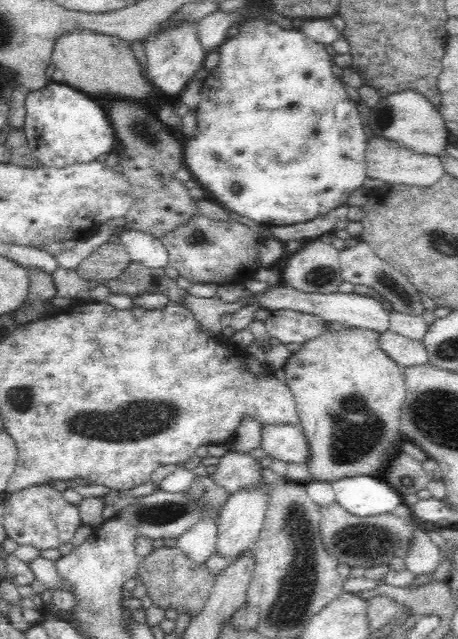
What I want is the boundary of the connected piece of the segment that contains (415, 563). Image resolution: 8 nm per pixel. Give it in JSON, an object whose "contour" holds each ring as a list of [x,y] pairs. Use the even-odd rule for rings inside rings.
{"contour":[[[425,528],[413,530],[405,557],[405,568],[415,576],[418,574],[434,574],[440,566],[439,547],[428,536]]]}

